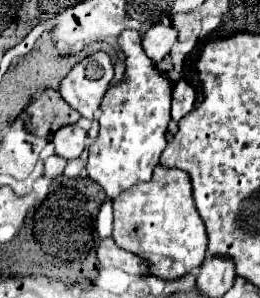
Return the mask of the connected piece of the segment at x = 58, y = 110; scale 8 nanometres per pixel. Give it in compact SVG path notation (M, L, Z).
M46 88L36 100L32 100L26 106L26 114L30 116L30 126L26 130L34 136L52 136L62 126L80 120L80 114L74 112L74 108L70 108L52 88Z

